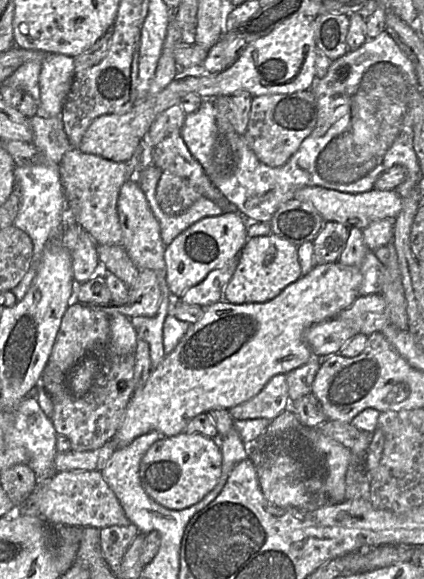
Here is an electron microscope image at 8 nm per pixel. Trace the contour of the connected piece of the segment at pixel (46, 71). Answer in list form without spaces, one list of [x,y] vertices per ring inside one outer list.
[[[48,54],[41,62],[39,75],[40,105],[37,115],[52,118],[62,114],[63,106],[76,74],[74,58]]]

